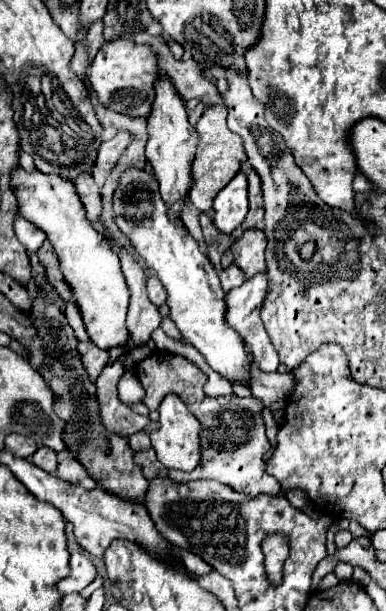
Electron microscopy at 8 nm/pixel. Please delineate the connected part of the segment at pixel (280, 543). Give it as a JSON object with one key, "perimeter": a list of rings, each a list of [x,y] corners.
{"perimeter":[[[269,536],[263,542],[263,554],[265,554],[265,570],[273,584],[281,582],[281,566],[285,558],[289,556],[289,546],[285,536]]]}

